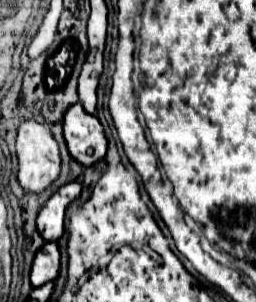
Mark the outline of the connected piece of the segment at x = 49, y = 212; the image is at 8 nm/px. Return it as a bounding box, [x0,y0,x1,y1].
[37,181,81,241]

